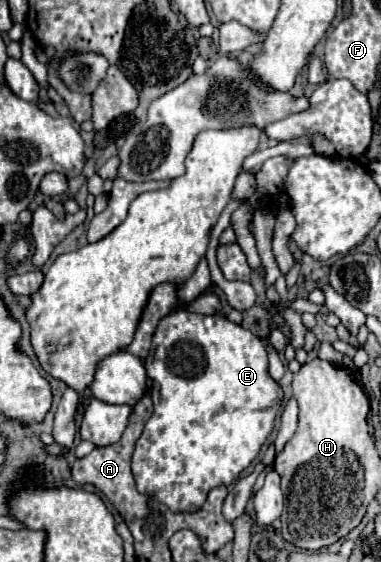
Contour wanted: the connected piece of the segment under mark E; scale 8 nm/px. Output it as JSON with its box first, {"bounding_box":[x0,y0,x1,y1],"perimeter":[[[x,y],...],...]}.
{"bounding_box":[132,309,284,511],"perimeter":[[[184,309],[168,313],[158,321],[152,347],[146,371],[152,379],[154,413],[136,441],[132,473],[140,493],[154,495],[172,511],[196,511],[212,487],[230,485],[260,453],[284,393],[268,373],[266,345],[242,341],[240,325],[226,321],[224,315],[198,315]]]}

